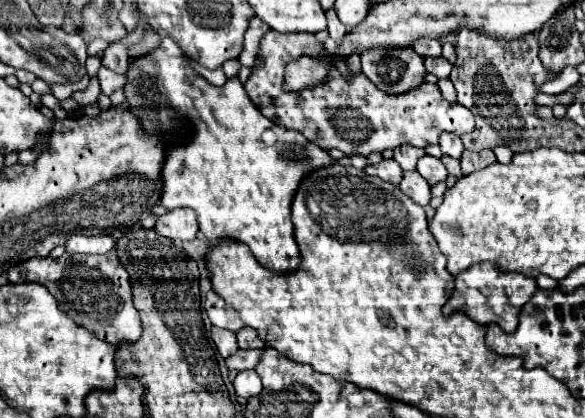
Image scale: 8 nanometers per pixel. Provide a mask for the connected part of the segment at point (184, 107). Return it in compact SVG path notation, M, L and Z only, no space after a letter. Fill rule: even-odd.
M161 39L159 49L155 49L145 59L133 59L133 63L135 65L129 69L143 69L143 73L139 73L141 79L131 79L131 77L127 79L125 95L127 95L127 103L131 103L131 111L139 117L139 121L143 121L143 127L147 131L161 131L163 127L171 129L177 117L185 117L193 129L191 137L185 143L173 143L173 147L169 149L169 155L163 165L161 205L167 209L177 209L177 207L193 209L199 217L199 229L211 245L217 245L223 239L233 239L245 243L251 249L257 263L273 273L283 275L299 269L301 253L291 223L293 197L301 181L309 173L341 161L333 159L327 151L307 141L299 131L279 127L271 123L267 117L263 117L263 113L247 97L237 77L229 79L223 87L213 87L211 83L207 83L201 75L197 75L191 69L189 59L183 57L183 51L171 39ZM137 103L163 103L163 105L139 107ZM265 131L275 133L277 141L273 145L265 145L263 141Z

